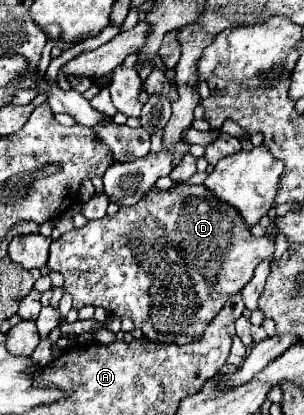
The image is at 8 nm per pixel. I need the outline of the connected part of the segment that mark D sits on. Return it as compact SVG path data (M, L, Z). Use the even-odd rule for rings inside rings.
M178 183L168 191L160 191L160 189L150 189L150 193L146 193L146 197L142 197L136 205L132 207L120 207L120 211L114 217L104 217L100 221L88 221L82 229L72 229L68 233L64 233L58 241L52 243L50 247L50 259L48 259L48 269L50 271L58 271L64 275L64 291L72 295L74 299L74 309L82 309L82 307L102 307L106 309L110 315L114 317L128 317L134 321L136 327L142 329L144 337L152 343L176 343L176 345L186 345L190 341L198 341L206 329L206 325L210 325L210 321L220 313L220 309L226 303L226 297L230 297L230 293L240 291L254 273L254 267L264 261L268 255L274 253L274 237L272 235L264 235L264 237L252 237L250 239L250 231L246 229L246 223L242 221L242 217L238 217L236 209L230 209L230 205L222 205L222 201L214 201L214 197L210 197L210 191L202 185L184 185Z

